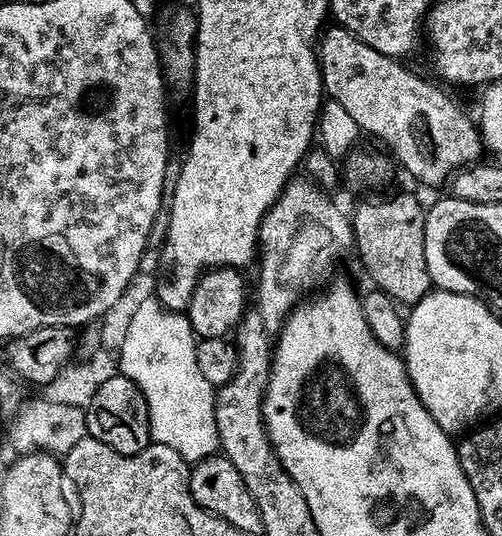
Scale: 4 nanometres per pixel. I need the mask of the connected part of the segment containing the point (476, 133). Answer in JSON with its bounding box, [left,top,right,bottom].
[318,24,482,186]

